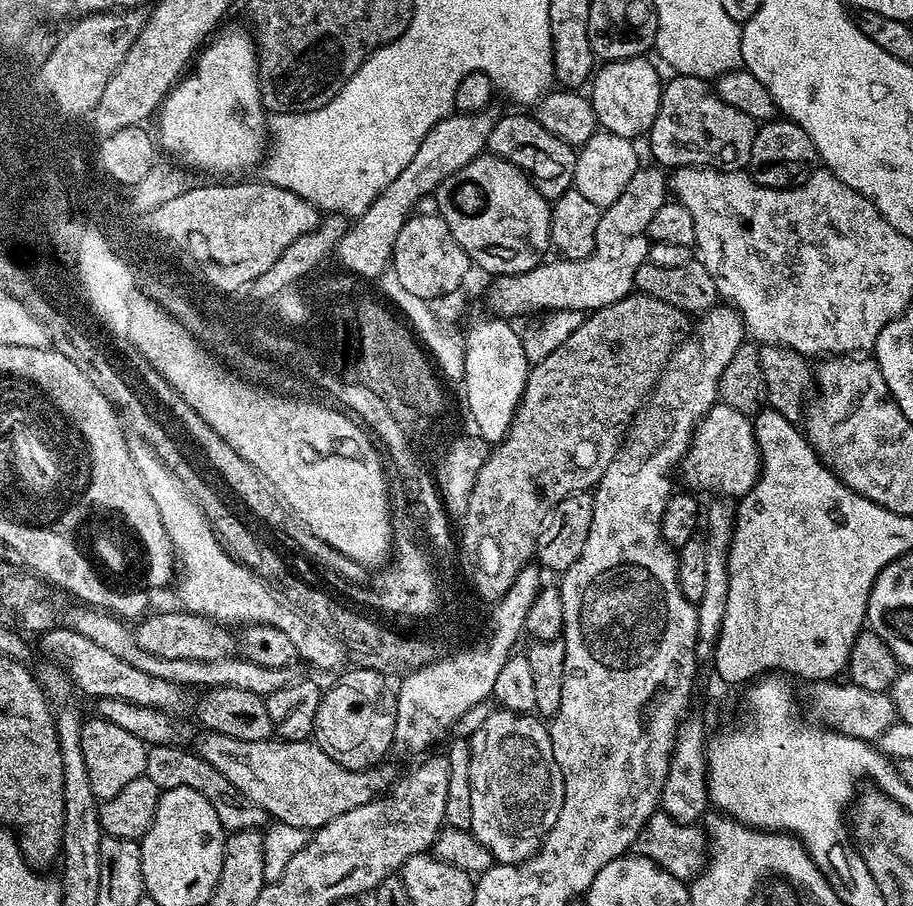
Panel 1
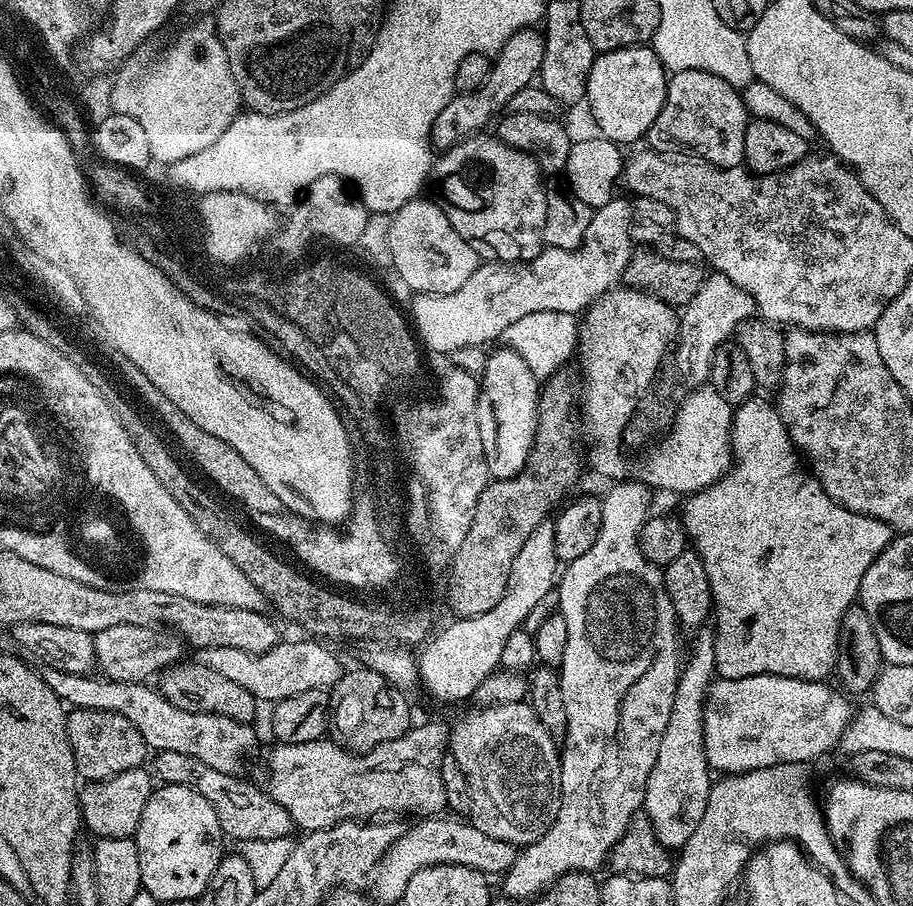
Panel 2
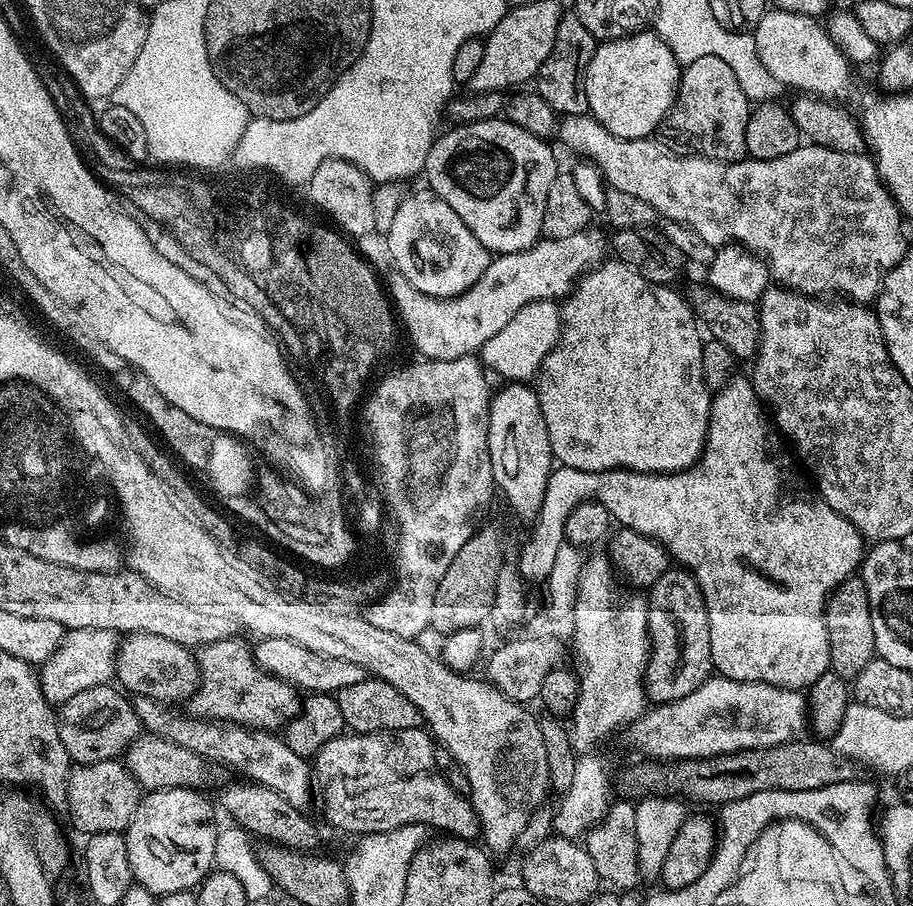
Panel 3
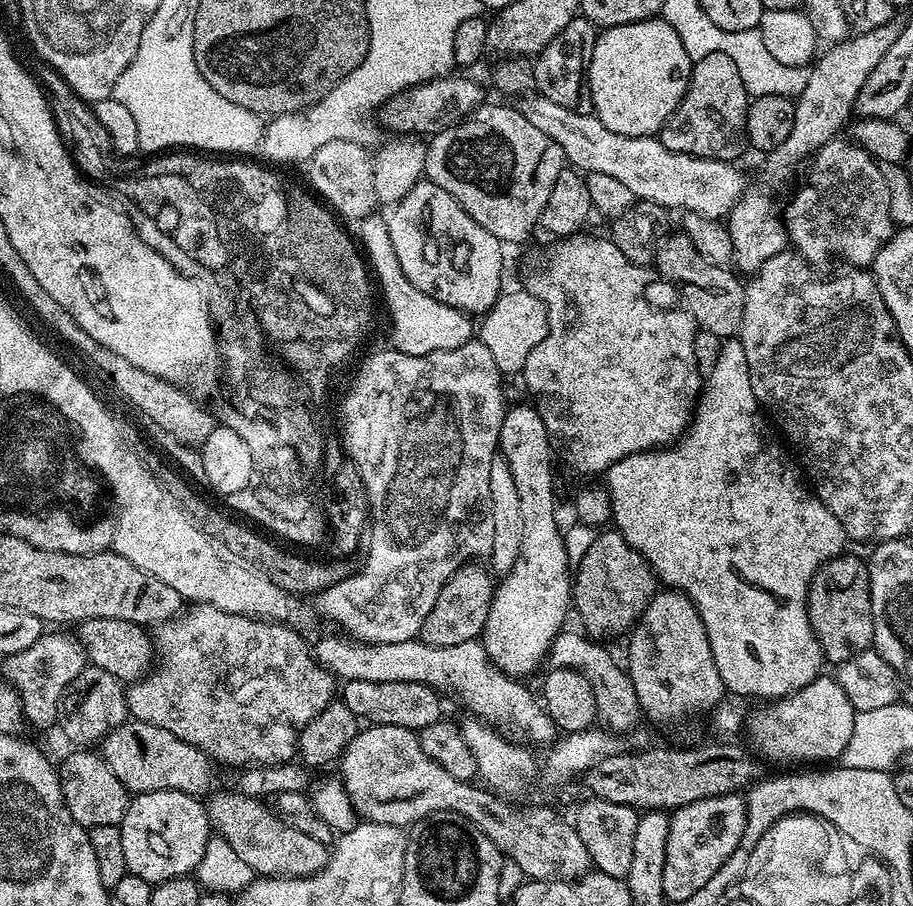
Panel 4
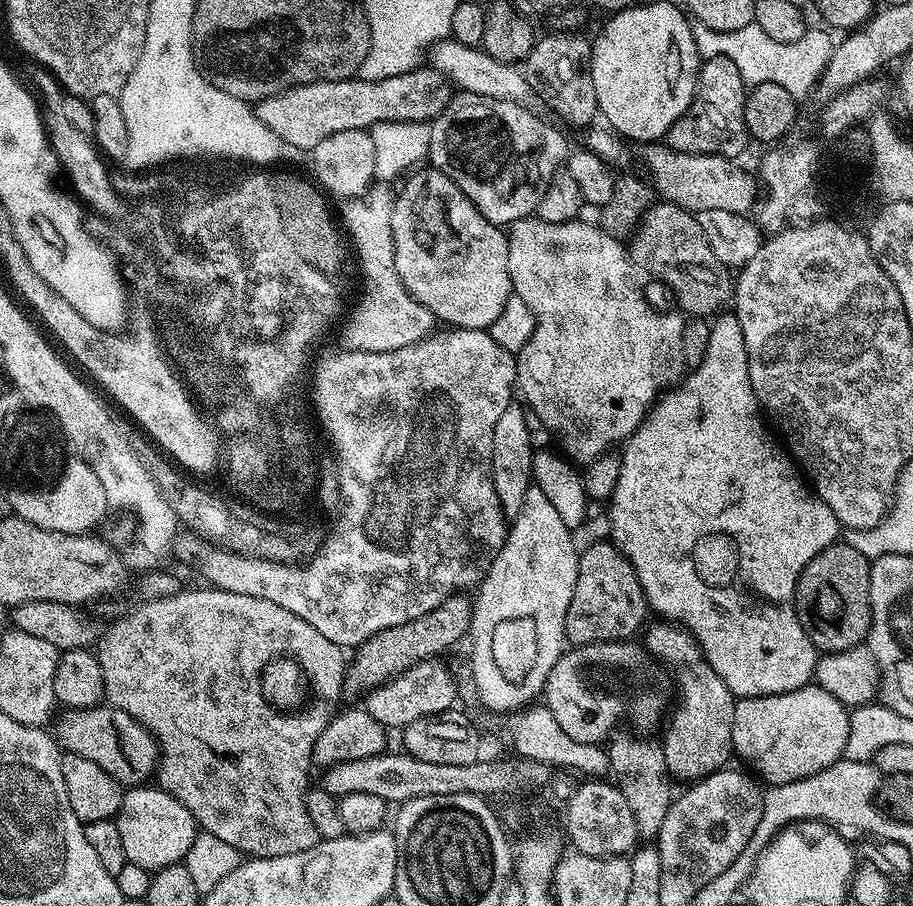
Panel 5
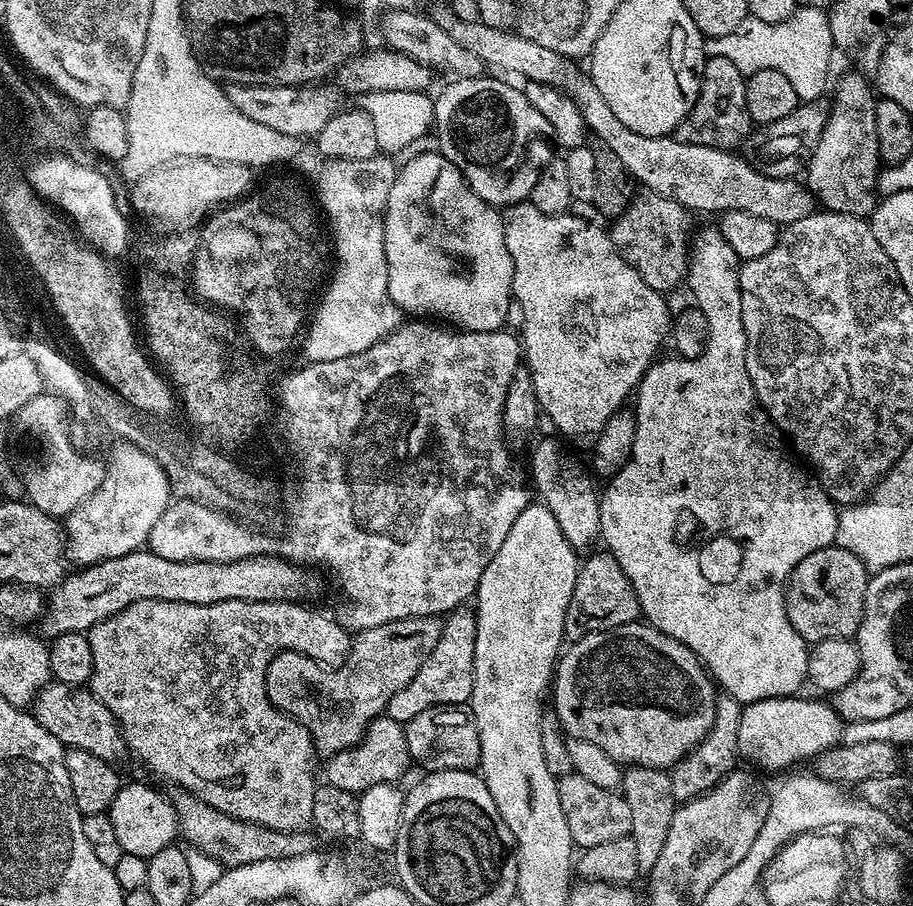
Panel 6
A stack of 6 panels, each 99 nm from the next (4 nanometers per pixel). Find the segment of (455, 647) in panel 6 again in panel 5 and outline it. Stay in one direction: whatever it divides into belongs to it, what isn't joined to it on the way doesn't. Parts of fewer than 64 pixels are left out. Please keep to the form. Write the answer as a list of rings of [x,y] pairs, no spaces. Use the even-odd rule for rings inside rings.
[[[433,658],[407,668],[402,675],[367,693],[362,700],[363,708],[388,730],[403,730],[418,719],[449,711],[455,705],[452,703],[456,700],[456,680],[448,673],[447,666],[440,663],[444,662]]]

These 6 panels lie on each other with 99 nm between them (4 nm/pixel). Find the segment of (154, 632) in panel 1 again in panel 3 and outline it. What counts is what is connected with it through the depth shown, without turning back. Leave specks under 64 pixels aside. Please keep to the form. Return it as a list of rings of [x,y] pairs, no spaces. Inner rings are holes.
[[[74,628],[65,631],[64,641],[60,643],[58,650],[50,654],[45,664],[39,665],[42,694],[51,704],[59,706],[74,698],[74,694],[90,690],[90,686],[109,683],[116,675],[118,649],[121,644],[121,637],[110,630]]]

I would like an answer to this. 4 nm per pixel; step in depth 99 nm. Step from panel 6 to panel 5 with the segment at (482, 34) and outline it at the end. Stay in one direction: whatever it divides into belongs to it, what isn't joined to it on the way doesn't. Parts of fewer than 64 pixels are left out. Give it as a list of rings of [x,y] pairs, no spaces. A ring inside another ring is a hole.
[[[648,142],[643,145],[640,156],[644,159],[647,179],[661,201],[677,204],[693,214],[702,210],[730,210],[745,214],[753,211],[757,203],[755,175],[743,172],[735,159],[710,154],[686,154],[668,147],[664,142]]]

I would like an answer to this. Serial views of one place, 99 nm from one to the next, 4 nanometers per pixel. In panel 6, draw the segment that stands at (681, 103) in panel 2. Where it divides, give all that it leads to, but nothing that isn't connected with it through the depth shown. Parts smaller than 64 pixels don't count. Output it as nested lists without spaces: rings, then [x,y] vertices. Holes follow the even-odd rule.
[[[708,56],[704,61],[704,70],[700,74],[700,93],[694,106],[674,133],[678,142],[690,142],[694,146],[710,146],[736,150],[748,139],[748,133],[754,125],[746,110],[746,77],[730,58]]]

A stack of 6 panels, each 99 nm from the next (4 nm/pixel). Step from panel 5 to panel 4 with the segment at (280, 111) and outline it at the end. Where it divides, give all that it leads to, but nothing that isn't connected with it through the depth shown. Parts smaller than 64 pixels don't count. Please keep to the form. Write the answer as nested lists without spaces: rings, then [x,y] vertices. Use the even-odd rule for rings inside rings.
[[[449,74],[447,76],[440,76],[438,79],[428,80],[426,83],[416,84],[412,88],[408,88],[404,92],[400,92],[398,95],[394,97],[394,99],[390,99],[378,110],[378,122],[379,125],[384,129],[384,127],[389,128],[390,131],[394,132],[392,134],[397,134],[400,136],[433,136],[439,133],[441,130],[448,128],[451,125],[461,122],[465,117],[467,117],[470,113],[476,111],[479,107],[481,107],[486,100],[484,97],[483,88],[474,80],[466,77],[466,74],[460,74],[464,76],[456,76],[457,74]]]

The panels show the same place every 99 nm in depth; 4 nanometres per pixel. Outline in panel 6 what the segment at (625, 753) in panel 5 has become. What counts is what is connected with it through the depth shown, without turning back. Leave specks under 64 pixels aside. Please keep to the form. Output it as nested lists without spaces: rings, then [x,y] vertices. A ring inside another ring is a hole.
[[[634,764],[623,769],[619,791],[626,806],[630,806],[630,835],[638,853],[638,870],[647,874],[654,862],[658,862],[658,854],[662,854],[662,845],[666,843],[666,834],[670,832],[670,822],[674,822],[678,807],[674,790],[670,790],[670,775],[662,768]]]

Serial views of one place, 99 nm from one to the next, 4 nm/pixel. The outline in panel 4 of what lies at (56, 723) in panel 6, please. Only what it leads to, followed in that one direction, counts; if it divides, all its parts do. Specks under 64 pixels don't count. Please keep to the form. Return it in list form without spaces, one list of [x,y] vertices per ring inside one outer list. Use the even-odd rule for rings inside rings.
[[[129,718],[104,736],[98,745],[98,751],[114,770],[118,782],[122,782],[122,786],[126,786],[129,793],[177,788],[179,792],[204,798],[213,791],[212,783],[215,782],[218,771],[214,761],[202,750],[190,746],[190,742],[174,738],[170,730],[162,730],[162,726]]]

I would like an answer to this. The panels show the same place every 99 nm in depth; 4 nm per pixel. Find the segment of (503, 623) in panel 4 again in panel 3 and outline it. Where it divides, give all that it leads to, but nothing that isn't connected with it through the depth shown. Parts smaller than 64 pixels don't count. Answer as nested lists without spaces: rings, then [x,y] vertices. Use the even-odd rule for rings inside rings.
[[[508,382],[503,385],[505,388],[501,392],[497,391],[490,402],[490,410],[488,411],[488,449],[490,450],[490,466],[492,467],[492,483],[502,495],[508,499],[508,504],[520,516],[525,516],[528,522],[535,520],[538,510],[542,506],[542,494],[548,492],[548,480],[552,477],[554,461],[552,451],[550,450],[550,434],[546,434],[546,422],[542,418],[542,406],[536,397],[535,387],[529,386],[524,382]]]

